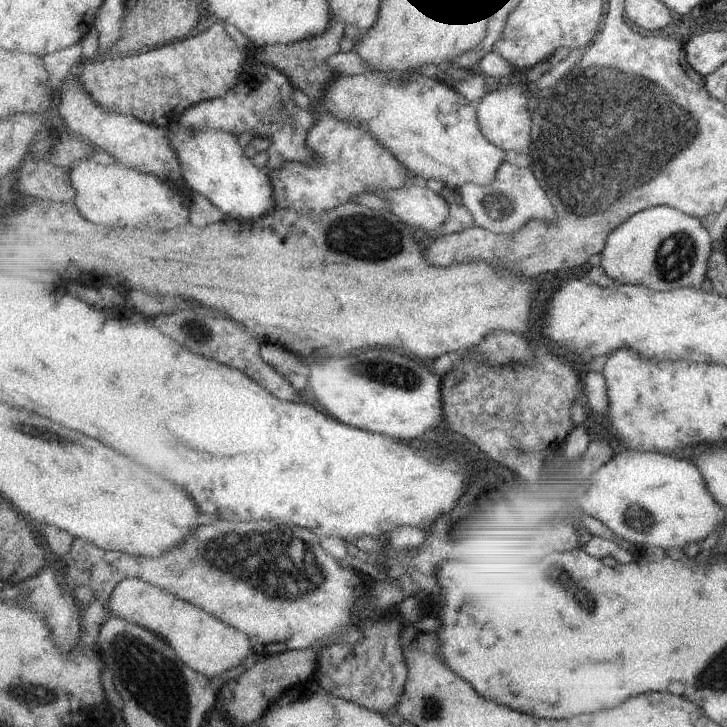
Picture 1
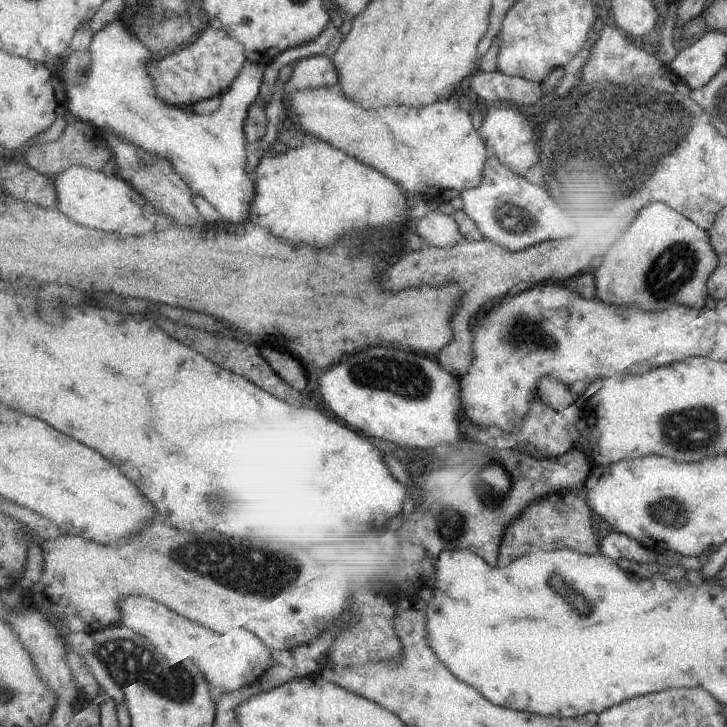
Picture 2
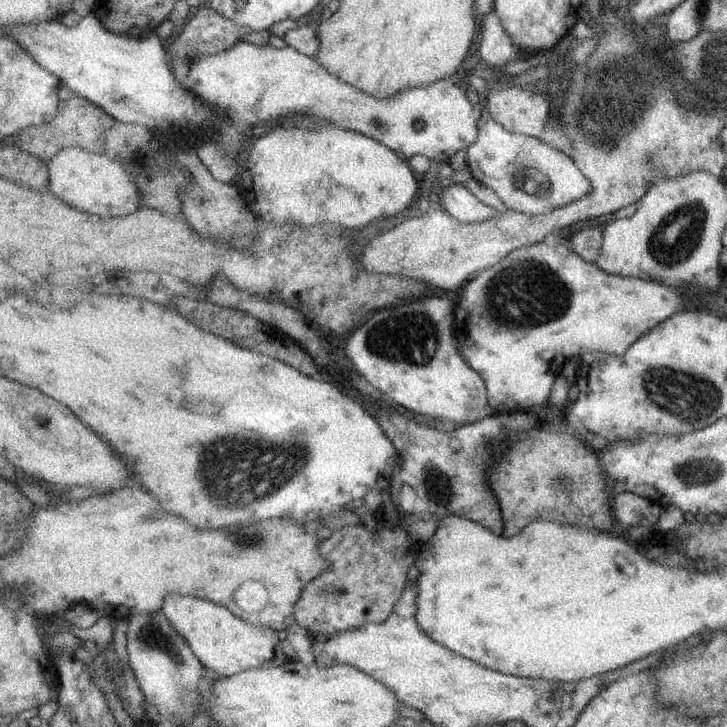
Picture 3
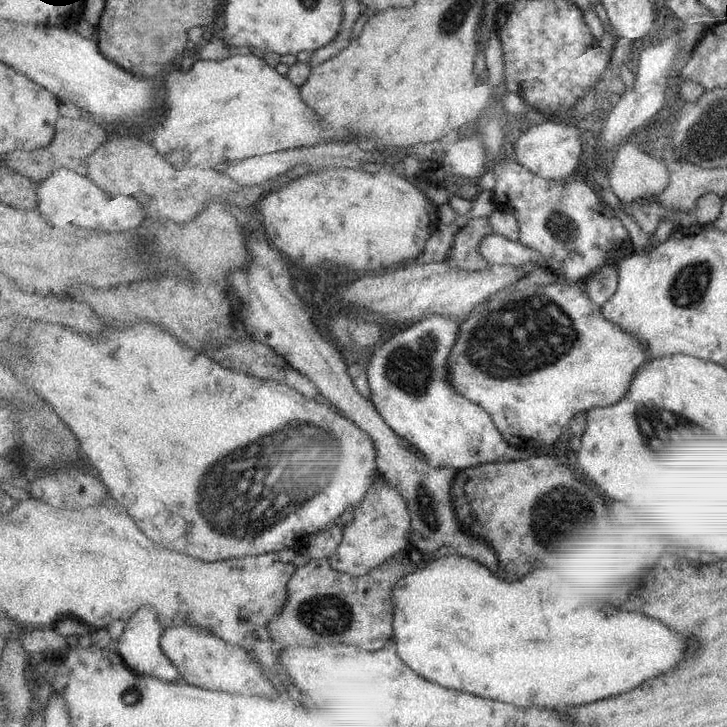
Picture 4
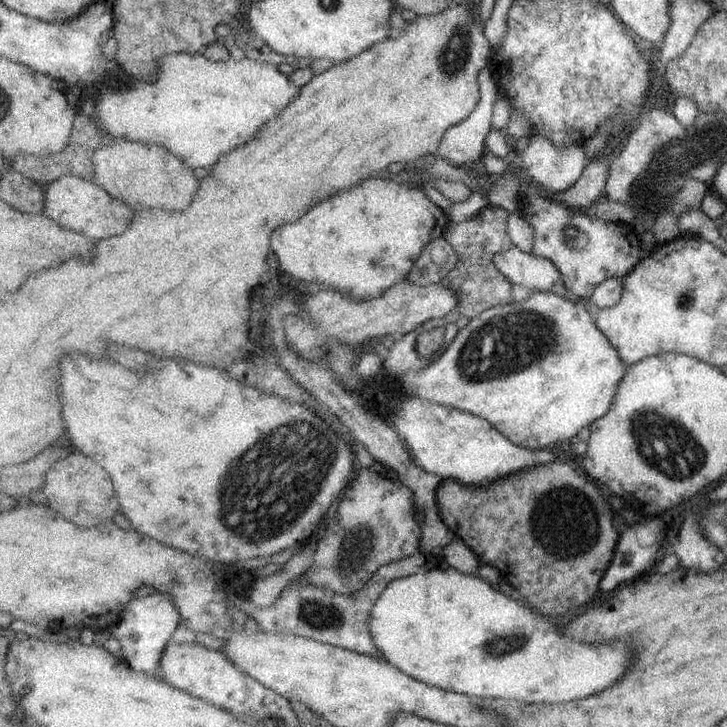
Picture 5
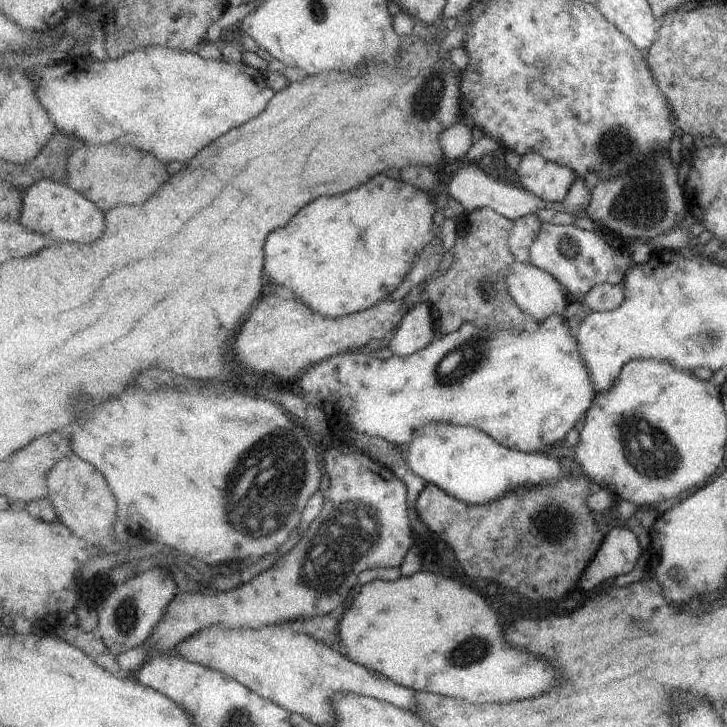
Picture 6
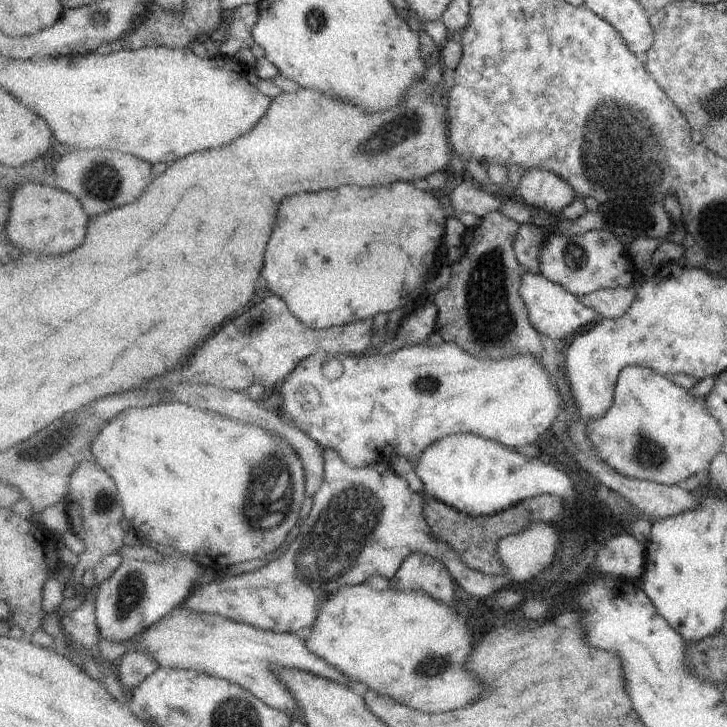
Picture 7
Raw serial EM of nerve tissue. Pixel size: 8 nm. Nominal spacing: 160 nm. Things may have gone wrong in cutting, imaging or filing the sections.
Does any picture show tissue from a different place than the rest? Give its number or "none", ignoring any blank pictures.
none

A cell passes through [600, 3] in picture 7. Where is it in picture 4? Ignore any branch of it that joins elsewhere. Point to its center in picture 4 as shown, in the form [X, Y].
[630, 13]

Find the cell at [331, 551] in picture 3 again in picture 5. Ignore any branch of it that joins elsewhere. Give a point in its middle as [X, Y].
[305, 611]

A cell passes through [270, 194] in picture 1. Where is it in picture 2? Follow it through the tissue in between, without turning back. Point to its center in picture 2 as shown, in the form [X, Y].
[210, 153]

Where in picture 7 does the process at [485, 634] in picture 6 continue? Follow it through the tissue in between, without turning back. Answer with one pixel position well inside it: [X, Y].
[406, 646]

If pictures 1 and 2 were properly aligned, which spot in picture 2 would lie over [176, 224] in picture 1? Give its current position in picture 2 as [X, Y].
[168, 229]

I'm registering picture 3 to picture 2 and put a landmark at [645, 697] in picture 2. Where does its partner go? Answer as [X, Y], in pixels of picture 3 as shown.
[655, 659]

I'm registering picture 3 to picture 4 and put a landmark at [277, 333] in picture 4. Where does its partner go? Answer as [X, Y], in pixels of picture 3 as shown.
[268, 311]

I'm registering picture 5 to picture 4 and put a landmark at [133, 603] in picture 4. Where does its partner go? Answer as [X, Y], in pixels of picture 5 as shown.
[135, 607]

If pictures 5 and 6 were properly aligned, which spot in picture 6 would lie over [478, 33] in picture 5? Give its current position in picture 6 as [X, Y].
[468, 33]

